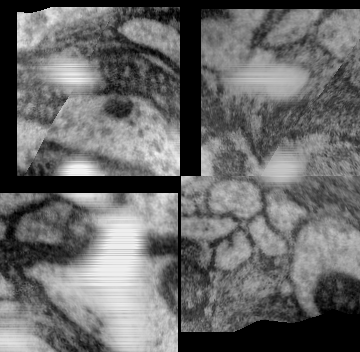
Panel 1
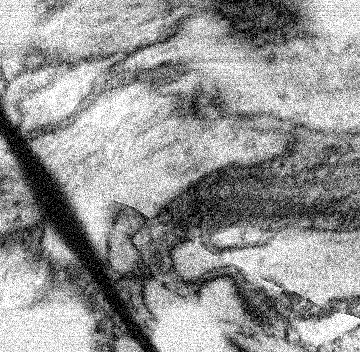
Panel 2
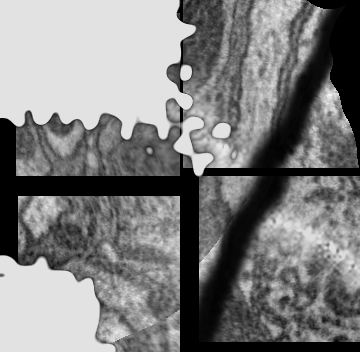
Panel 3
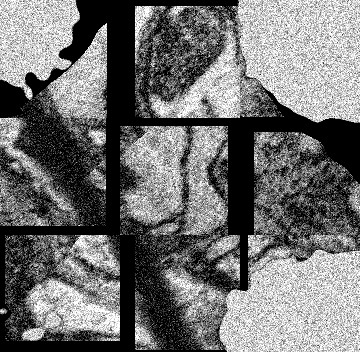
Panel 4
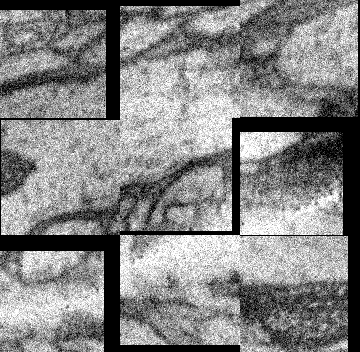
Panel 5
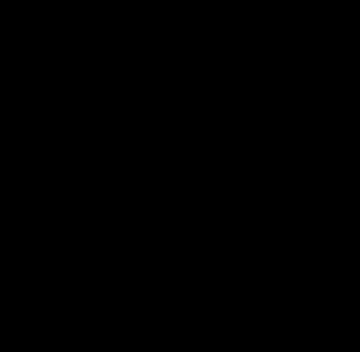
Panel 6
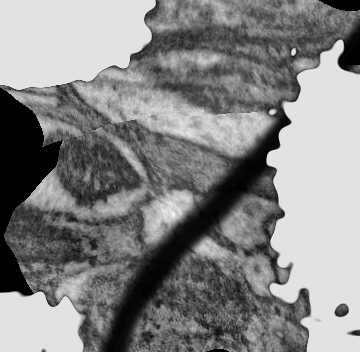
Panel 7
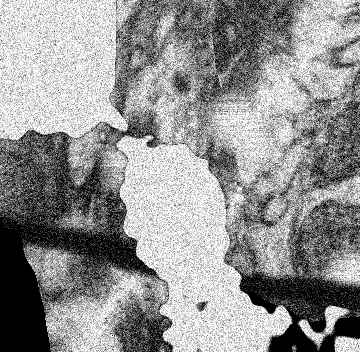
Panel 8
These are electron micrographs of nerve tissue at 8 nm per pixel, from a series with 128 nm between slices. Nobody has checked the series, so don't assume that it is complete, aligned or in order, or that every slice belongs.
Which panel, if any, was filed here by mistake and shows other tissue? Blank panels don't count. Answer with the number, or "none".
3

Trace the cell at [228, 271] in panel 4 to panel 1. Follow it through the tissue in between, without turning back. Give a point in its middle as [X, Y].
[285, 212]

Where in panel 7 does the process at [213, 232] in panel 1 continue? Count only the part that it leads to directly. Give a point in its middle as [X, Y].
[210, 247]

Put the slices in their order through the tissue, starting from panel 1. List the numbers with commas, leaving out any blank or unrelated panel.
1, 7, 8, 4, 2, 5

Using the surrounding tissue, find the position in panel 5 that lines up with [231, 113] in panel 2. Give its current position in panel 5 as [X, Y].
[231, 109]

